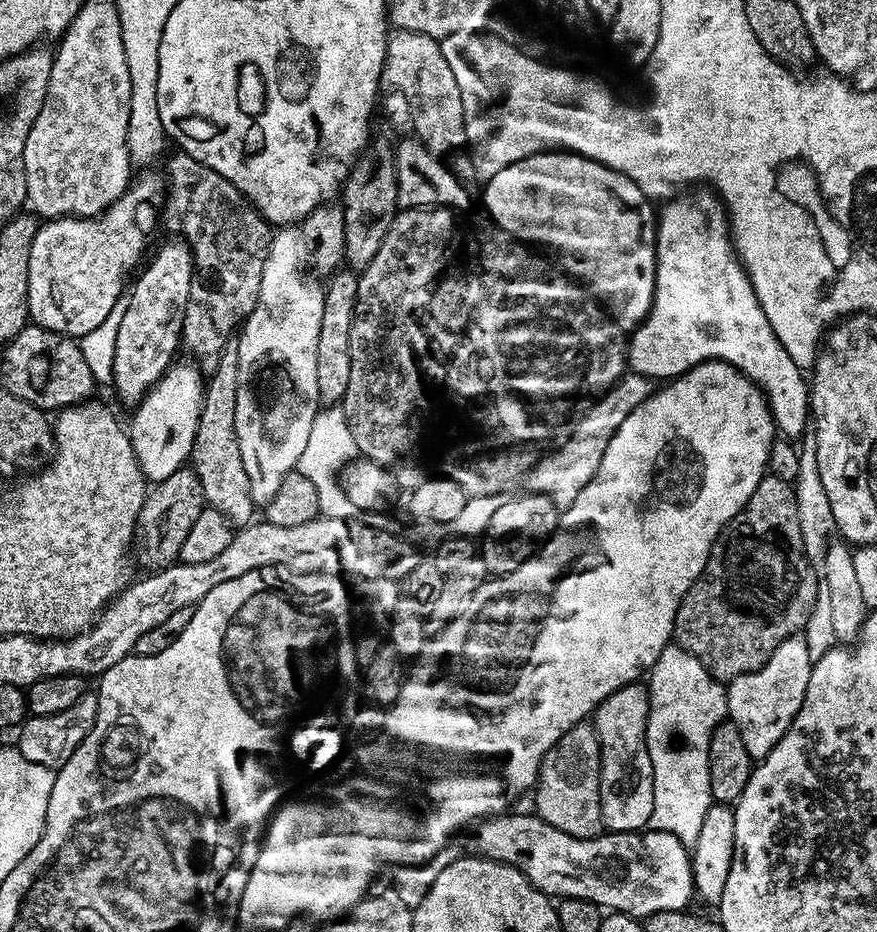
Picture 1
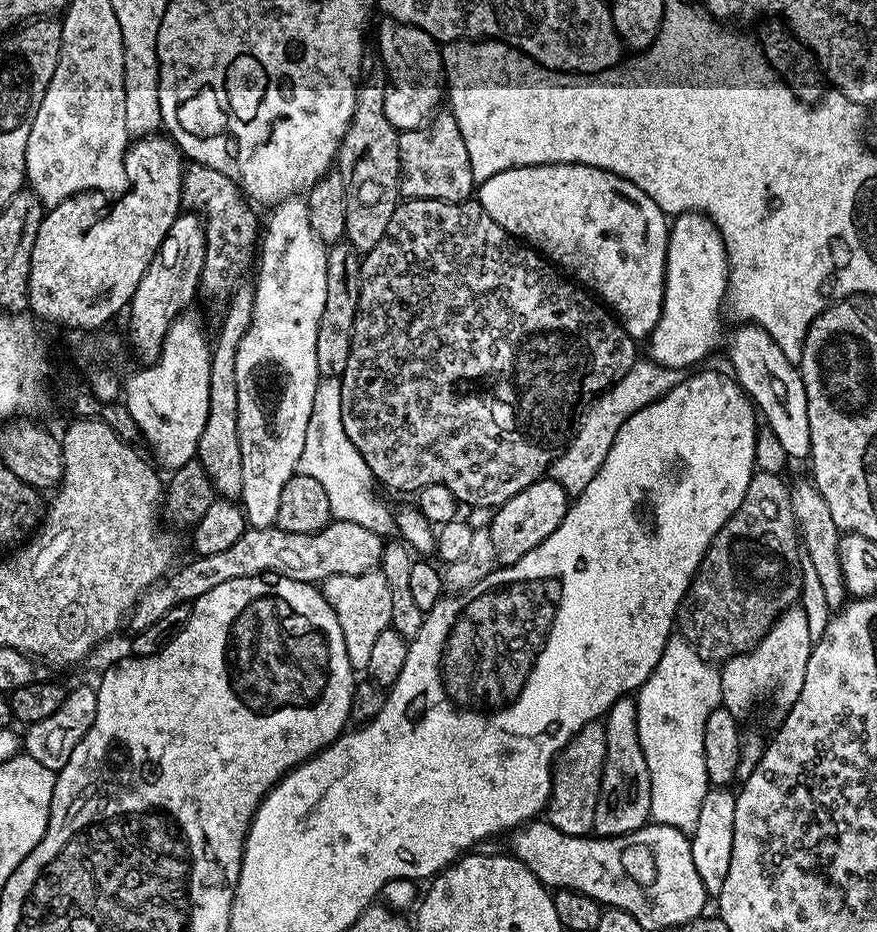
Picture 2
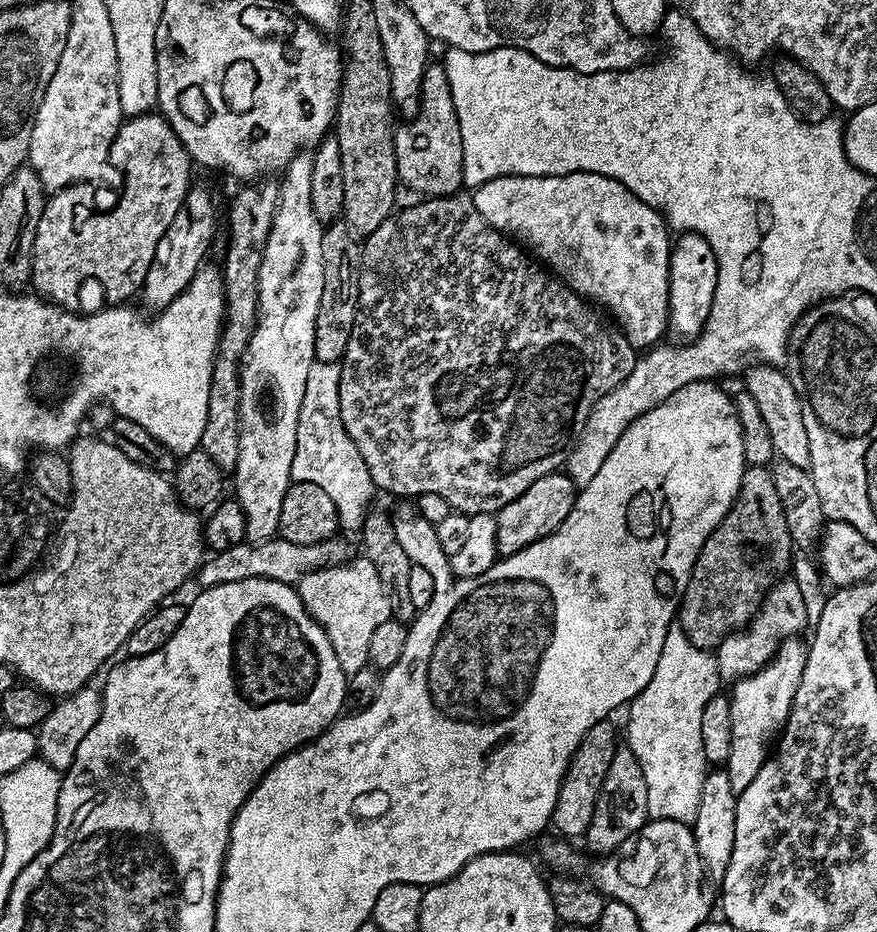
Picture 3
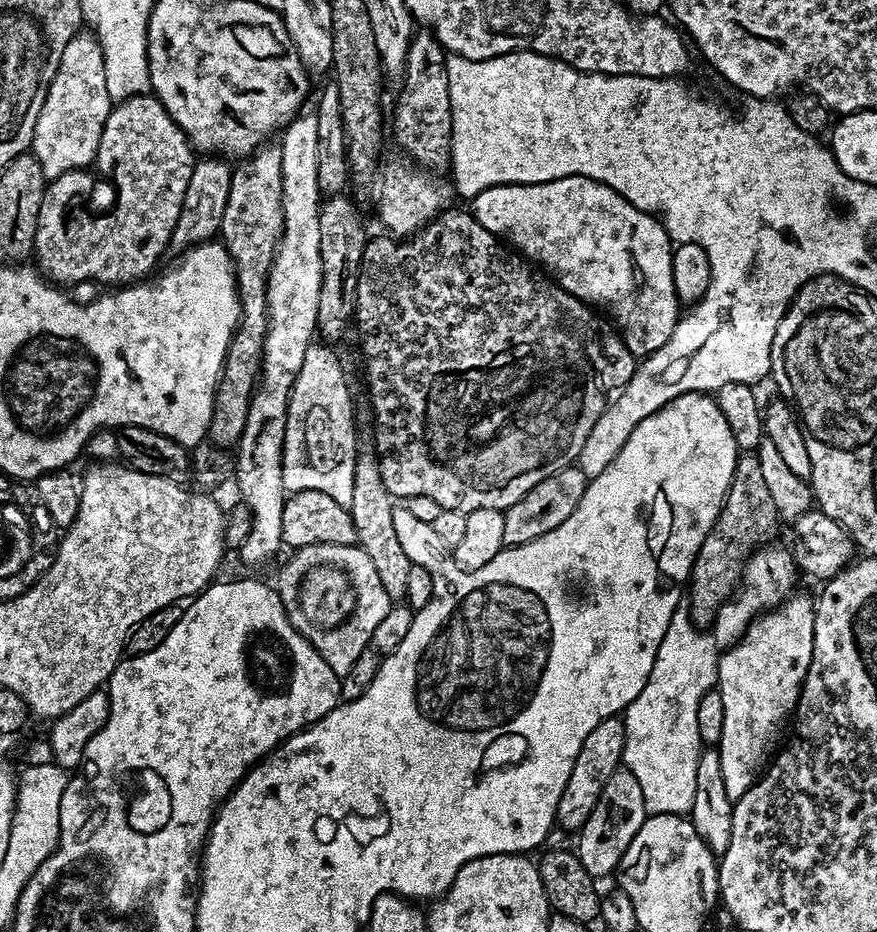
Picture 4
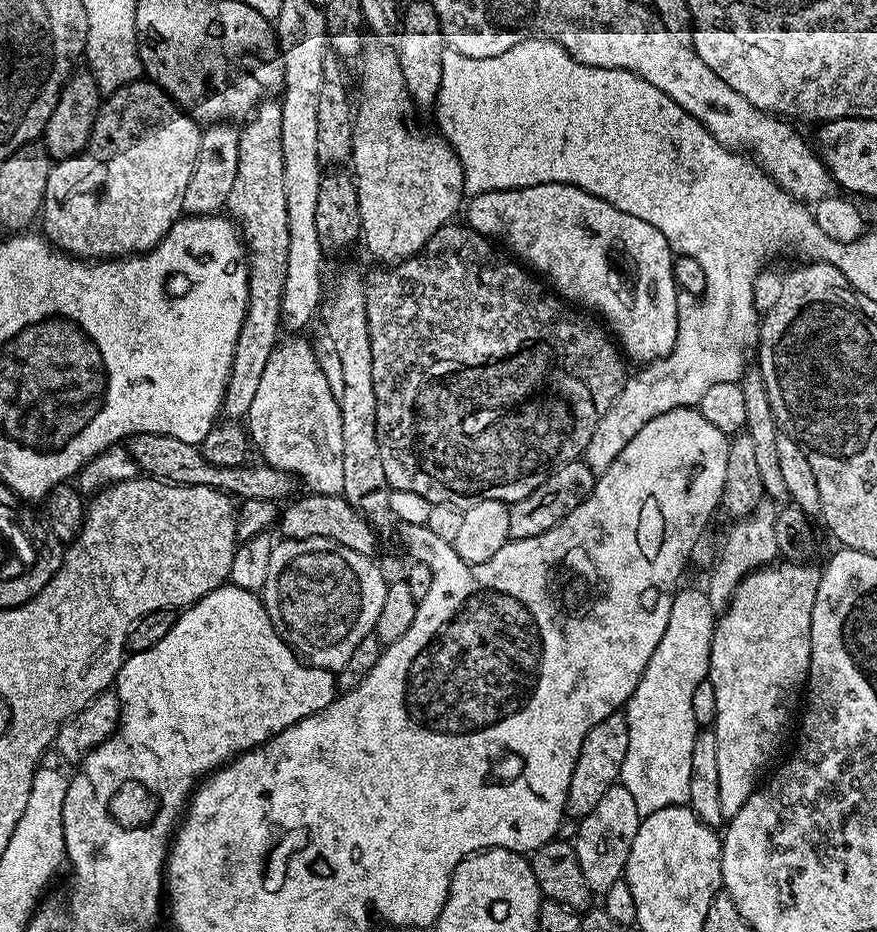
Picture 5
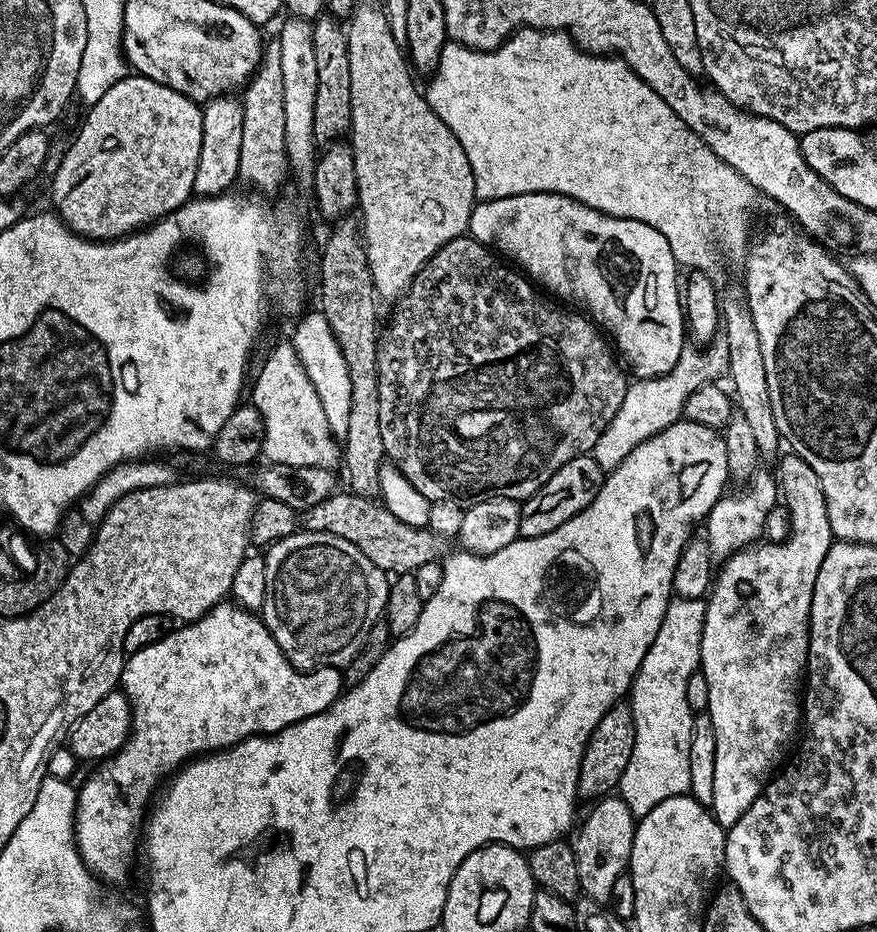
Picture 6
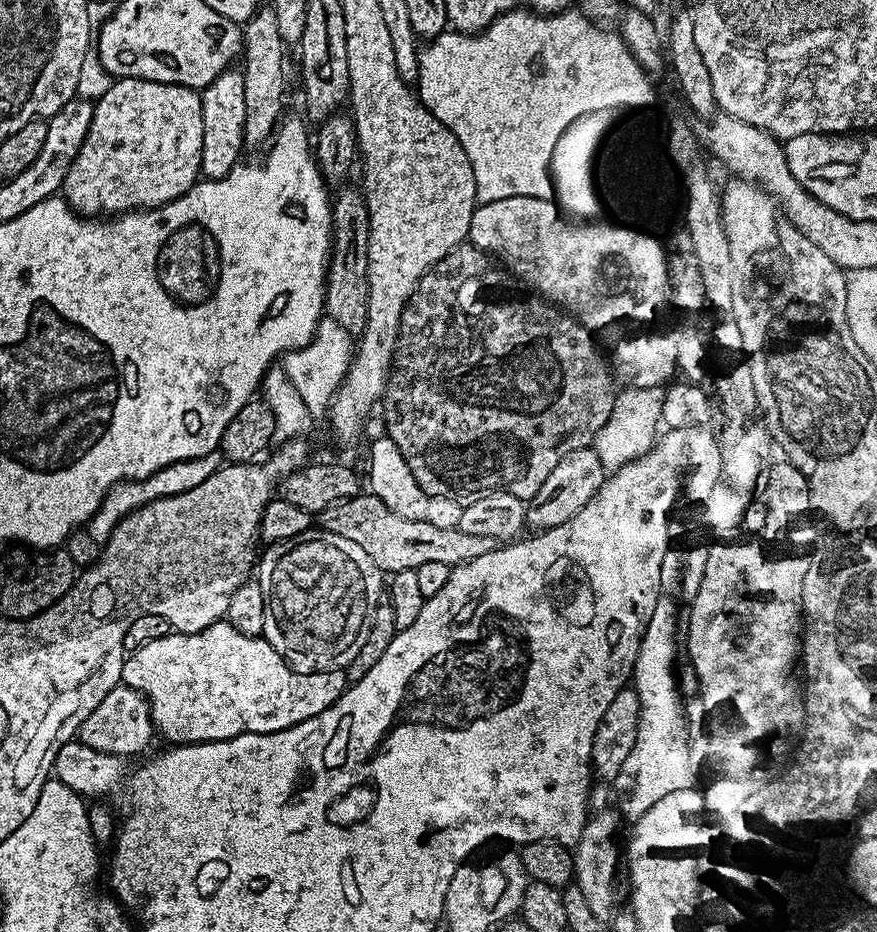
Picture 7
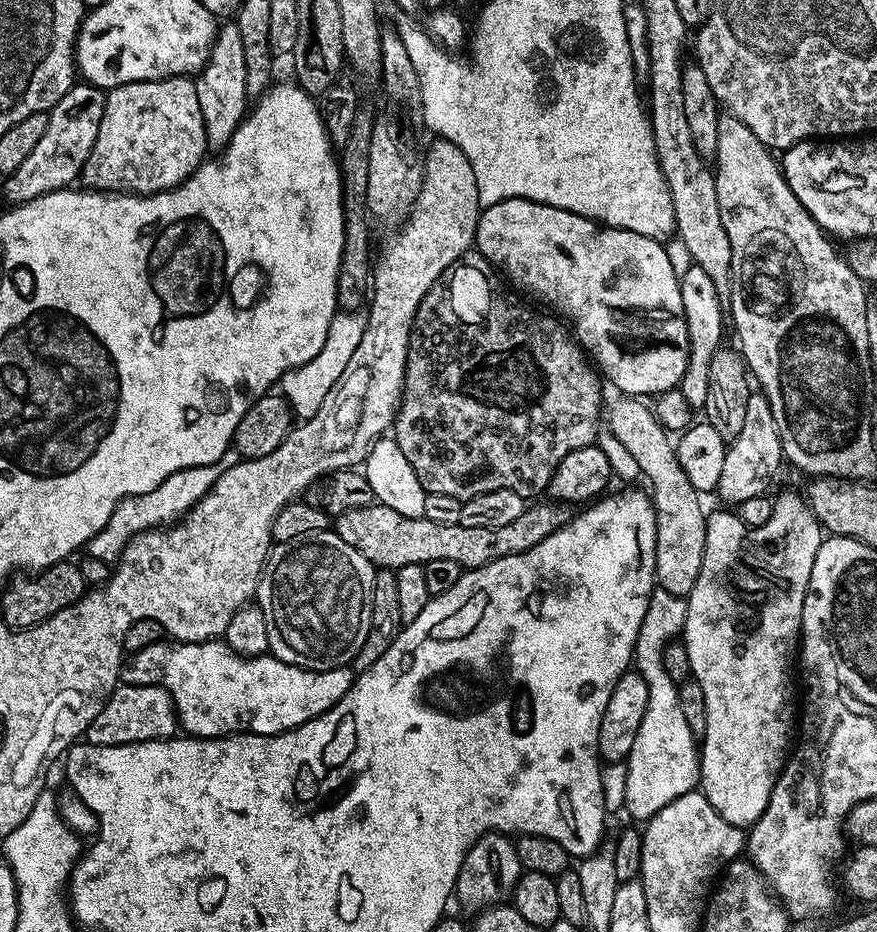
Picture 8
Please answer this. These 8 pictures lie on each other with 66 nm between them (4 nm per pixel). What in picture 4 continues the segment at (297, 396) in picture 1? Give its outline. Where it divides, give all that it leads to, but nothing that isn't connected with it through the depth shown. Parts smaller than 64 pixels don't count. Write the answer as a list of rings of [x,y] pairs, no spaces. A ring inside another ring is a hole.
[[[304,110],[293,119],[292,123],[283,129],[281,138],[278,141],[278,147],[282,154],[282,214],[284,215],[284,233],[280,239],[280,245],[276,248],[276,257],[270,270],[268,279],[268,329],[266,330],[266,342],[264,343],[264,359],[258,377],[258,387],[252,394],[250,402],[250,414],[246,418],[246,430],[242,430],[240,443],[234,452],[234,484],[240,487],[239,499],[245,506],[252,511],[252,525],[250,526],[250,535],[247,536],[246,542],[238,549],[240,560],[248,568],[260,568],[263,564],[271,562],[276,551],[282,548],[284,539],[282,538],[282,510],[286,499],[286,489],[284,479],[282,478],[282,454],[284,453],[284,435],[286,434],[286,418],[288,417],[288,395],[292,393],[292,384],[296,380],[298,370],[302,370],[302,358],[306,358],[306,350],[312,347],[314,337],[317,335],[316,319],[318,318],[318,294],[322,286],[322,254],[318,250],[318,218],[320,217],[320,205],[322,203],[322,193],[318,190],[318,122],[311,111]]]

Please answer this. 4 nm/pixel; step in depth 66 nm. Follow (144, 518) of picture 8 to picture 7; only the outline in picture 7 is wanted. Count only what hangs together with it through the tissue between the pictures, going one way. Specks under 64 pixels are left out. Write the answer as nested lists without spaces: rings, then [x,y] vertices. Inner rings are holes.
[[[215,451],[198,458],[174,462],[170,466],[158,470],[153,476],[147,476],[145,480],[133,480],[117,484],[115,488],[111,488],[104,495],[104,500],[100,503],[100,511],[88,521],[86,529],[90,534],[90,538],[94,538],[96,543],[103,546],[110,538],[112,531],[116,529],[116,523],[124,516],[130,515],[135,508],[141,508],[144,504],[149,504],[151,500],[177,496],[183,492],[194,490],[194,486],[199,486],[201,482],[206,482],[206,478],[210,478],[210,474],[217,472],[221,466],[221,453]]]

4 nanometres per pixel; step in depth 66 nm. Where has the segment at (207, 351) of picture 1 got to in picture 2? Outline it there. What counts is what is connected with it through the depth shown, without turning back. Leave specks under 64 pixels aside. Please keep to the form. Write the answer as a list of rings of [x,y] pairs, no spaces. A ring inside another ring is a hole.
[[[195,162],[189,163],[184,169],[180,198],[183,207],[199,214],[205,223],[206,258],[200,275],[200,292],[227,298],[237,287],[244,264],[250,263],[251,260],[253,263],[254,260],[258,228],[256,232],[253,205],[246,199],[235,180],[226,178],[226,174],[218,170],[210,170],[210,166]]]

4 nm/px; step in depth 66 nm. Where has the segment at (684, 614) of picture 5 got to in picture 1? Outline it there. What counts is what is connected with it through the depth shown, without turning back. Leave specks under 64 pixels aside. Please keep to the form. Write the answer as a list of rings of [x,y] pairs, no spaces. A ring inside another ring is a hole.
[[[669,642],[652,665],[646,687],[650,698],[646,746],[654,766],[654,810],[648,822],[651,831],[674,834],[686,846],[694,846],[706,810],[714,803],[708,769],[710,736],[728,715],[728,693],[698,657],[675,642]]]

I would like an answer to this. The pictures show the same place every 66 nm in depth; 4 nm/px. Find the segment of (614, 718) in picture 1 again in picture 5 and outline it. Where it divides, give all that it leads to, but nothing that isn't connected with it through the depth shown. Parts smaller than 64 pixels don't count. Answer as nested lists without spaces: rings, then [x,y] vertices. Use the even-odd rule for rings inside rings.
[[[617,782],[610,790],[606,790],[598,806],[594,806],[594,810],[579,821],[580,829],[574,835],[574,843],[586,886],[590,886],[592,893],[602,894],[610,890],[610,886],[614,886],[614,882],[623,877],[624,867],[630,858],[630,846],[634,846],[634,834],[638,834],[641,819],[630,790]]]

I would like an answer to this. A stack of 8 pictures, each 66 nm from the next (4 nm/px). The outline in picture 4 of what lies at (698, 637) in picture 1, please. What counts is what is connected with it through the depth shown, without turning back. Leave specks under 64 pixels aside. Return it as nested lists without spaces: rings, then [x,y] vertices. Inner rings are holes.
[[[754,454],[741,455],[736,461],[734,478],[730,482],[730,490],[726,494],[722,510],[710,534],[706,534],[706,542],[702,542],[692,567],[690,587],[686,592],[687,599],[689,596],[692,601],[686,604],[686,611],[693,624],[708,626],[713,623],[716,609],[741,583],[744,564],[754,549],[767,545],[775,537],[772,535],[776,532],[776,524],[778,525],[776,507],[762,470],[758,467],[758,458]]]

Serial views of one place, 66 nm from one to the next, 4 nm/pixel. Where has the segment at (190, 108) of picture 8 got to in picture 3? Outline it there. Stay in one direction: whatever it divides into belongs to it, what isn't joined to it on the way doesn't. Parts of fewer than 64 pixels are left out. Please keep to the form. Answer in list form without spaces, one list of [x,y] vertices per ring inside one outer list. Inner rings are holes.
[[[160,114],[125,119],[110,146],[110,160],[122,166],[124,193],[109,212],[92,212],[88,216],[84,203],[89,185],[71,184],[45,199],[42,218],[38,218],[30,284],[43,299],[61,308],[77,307],[80,287],[87,280],[100,283],[109,305],[131,301],[128,299],[143,289],[150,262],[154,262],[154,250],[158,250],[162,234],[174,222],[174,214],[178,214],[178,206],[182,206],[193,179],[192,157]]]

